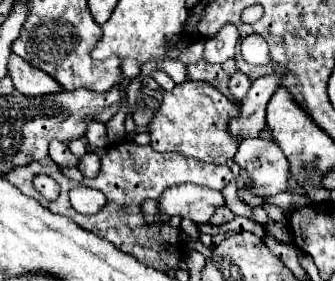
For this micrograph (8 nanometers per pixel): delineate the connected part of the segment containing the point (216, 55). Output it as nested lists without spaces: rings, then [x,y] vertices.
[[[224,25],[216,33],[216,37],[206,41],[204,61],[208,61],[208,63],[224,63],[226,59],[232,59],[236,43],[238,43],[236,25]]]

